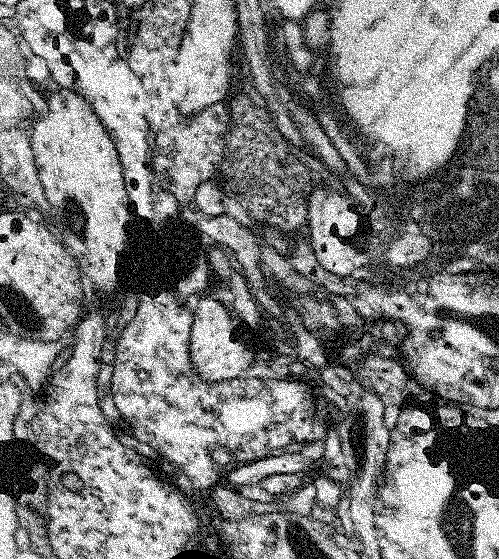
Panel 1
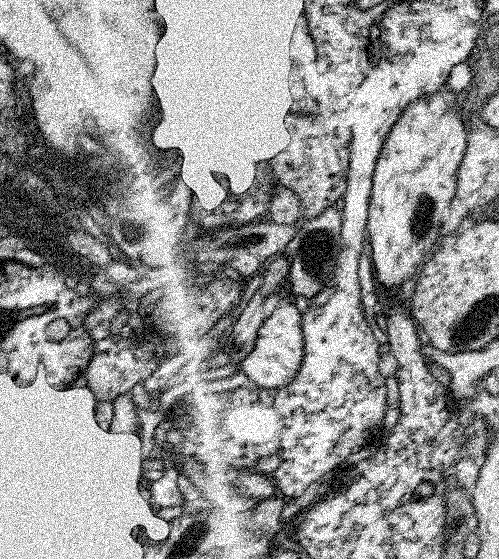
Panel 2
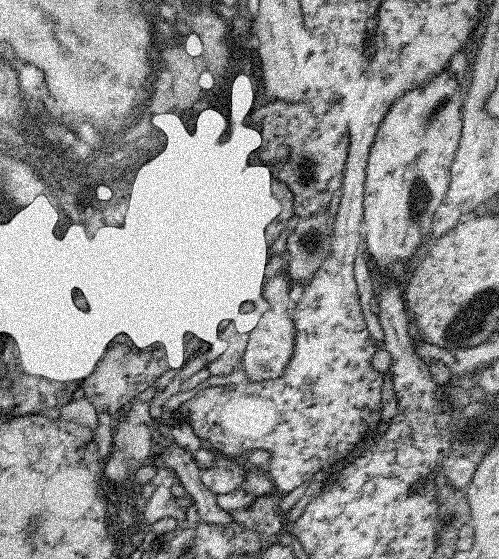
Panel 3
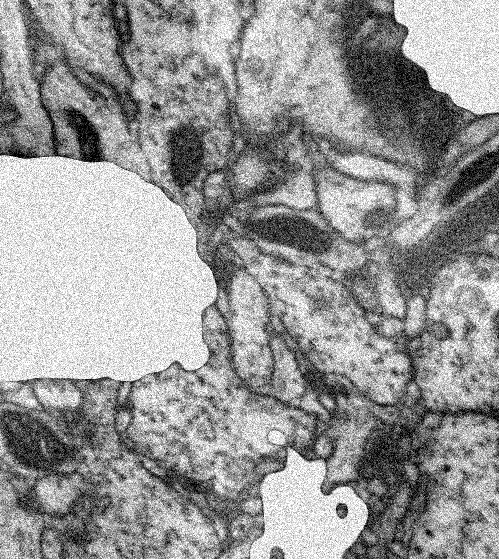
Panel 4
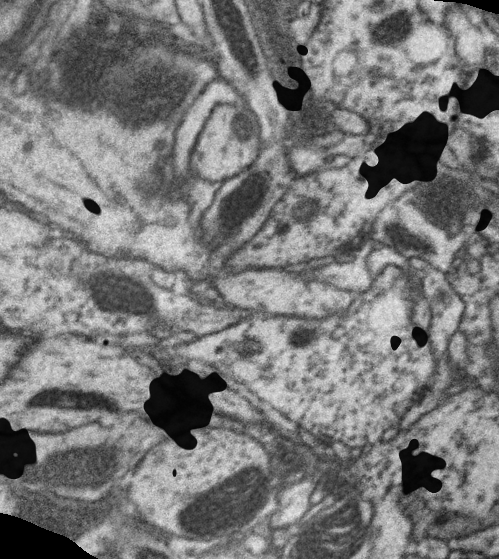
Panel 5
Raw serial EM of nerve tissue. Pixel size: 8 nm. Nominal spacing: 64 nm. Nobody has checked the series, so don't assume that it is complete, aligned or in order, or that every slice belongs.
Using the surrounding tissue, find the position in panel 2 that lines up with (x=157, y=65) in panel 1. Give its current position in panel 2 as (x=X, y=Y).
(x=342, y=72)

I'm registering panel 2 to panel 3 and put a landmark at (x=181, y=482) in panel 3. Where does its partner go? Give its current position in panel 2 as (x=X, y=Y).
(x=180, y=474)

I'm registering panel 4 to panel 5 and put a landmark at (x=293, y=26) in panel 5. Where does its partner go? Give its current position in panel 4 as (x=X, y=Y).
(x=495, y=237)

